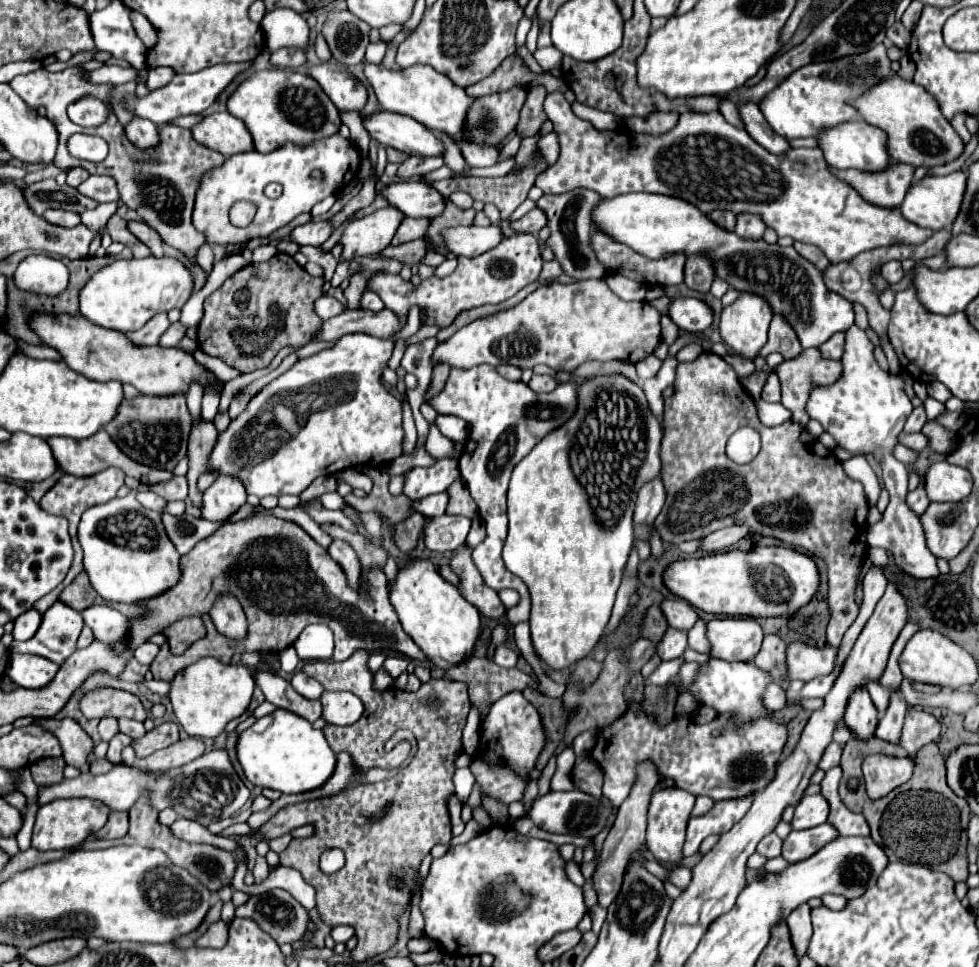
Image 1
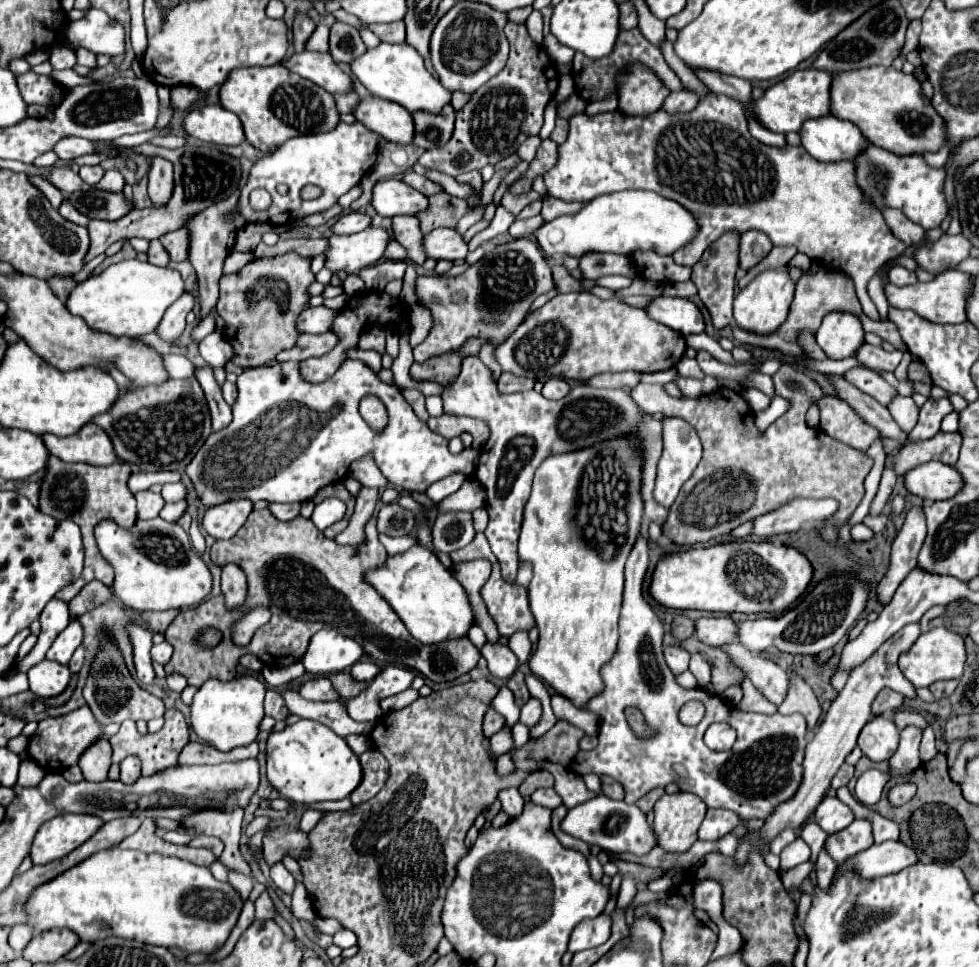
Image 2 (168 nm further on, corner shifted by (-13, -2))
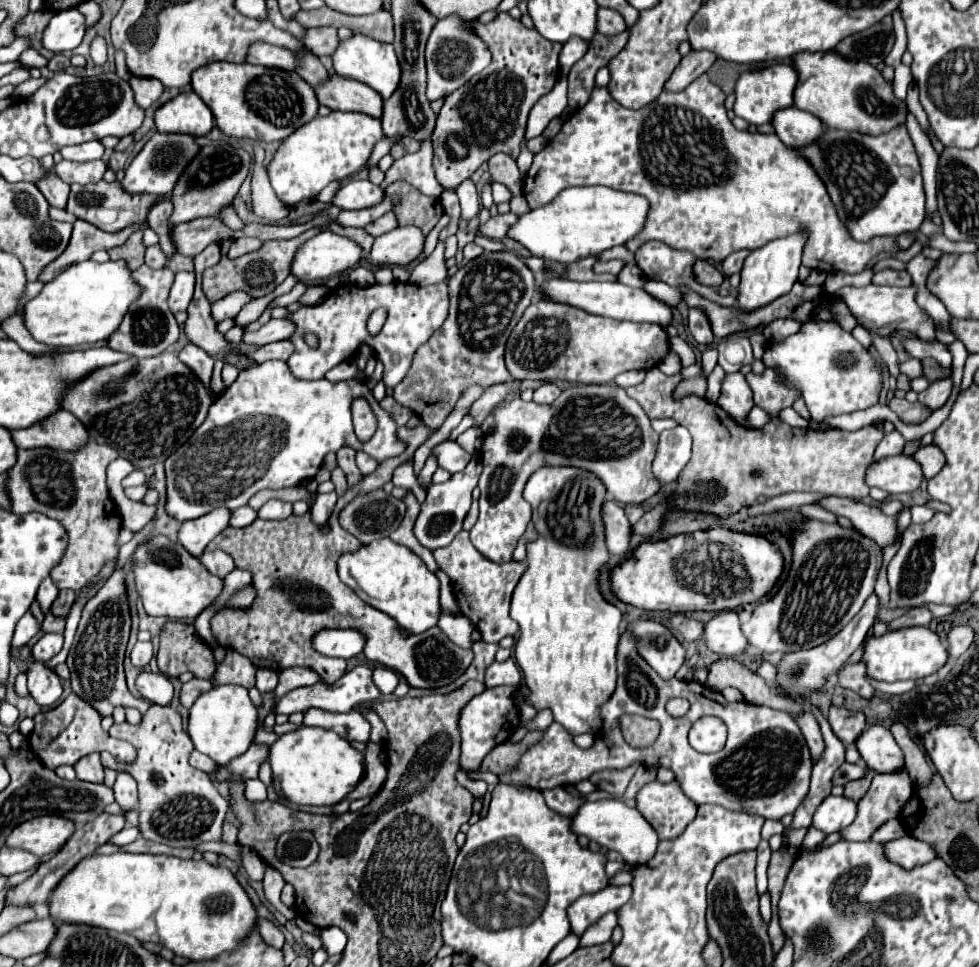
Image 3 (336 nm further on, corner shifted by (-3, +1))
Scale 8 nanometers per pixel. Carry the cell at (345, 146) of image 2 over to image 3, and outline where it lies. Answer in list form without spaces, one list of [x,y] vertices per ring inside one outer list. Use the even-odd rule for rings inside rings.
[[[330,112],[328,116],[316,116],[282,142],[268,166],[270,184],[276,196],[288,206],[312,200],[330,182],[344,180],[358,172],[368,162],[374,144],[382,136],[380,120],[362,112]]]

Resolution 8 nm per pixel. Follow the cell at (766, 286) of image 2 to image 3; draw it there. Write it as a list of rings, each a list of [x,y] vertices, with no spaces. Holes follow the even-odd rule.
[[[794,232],[790,236],[774,238],[768,244],[756,248],[754,252],[748,254],[744,268],[742,268],[742,282],[738,286],[740,296],[738,296],[738,308],[742,310],[754,310],[764,304],[770,304],[772,300],[784,296],[786,292],[792,290],[794,282],[798,280],[798,268],[802,262],[802,250],[806,244],[806,232]]]

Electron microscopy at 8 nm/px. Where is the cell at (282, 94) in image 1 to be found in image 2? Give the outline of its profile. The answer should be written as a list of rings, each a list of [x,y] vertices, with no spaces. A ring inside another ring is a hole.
[[[284,65],[232,71],[228,83],[220,89],[220,103],[240,117],[248,143],[264,153],[276,151],[292,137],[326,133],[340,123],[336,99],[316,83],[286,71]]]

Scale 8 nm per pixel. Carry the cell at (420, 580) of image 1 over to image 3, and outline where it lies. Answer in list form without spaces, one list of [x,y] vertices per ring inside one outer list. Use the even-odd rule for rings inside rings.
[[[390,538],[364,544],[358,550],[340,556],[338,576],[366,604],[386,612],[408,632],[420,634],[426,628],[436,626],[440,616],[440,582],[406,546],[400,546]]]

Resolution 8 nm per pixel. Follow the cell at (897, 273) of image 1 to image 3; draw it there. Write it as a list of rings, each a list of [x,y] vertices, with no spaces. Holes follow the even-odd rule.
[[[882,270],[876,272],[872,278],[872,284],[888,284],[888,286],[910,286],[912,278],[908,272],[898,272],[898,270]]]

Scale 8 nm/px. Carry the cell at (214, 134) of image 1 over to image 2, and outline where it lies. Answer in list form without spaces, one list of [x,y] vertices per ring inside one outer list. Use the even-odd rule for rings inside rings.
[[[204,105],[184,117],[188,135],[214,145],[240,145],[246,141],[244,127],[238,115],[222,109],[220,105]]]

